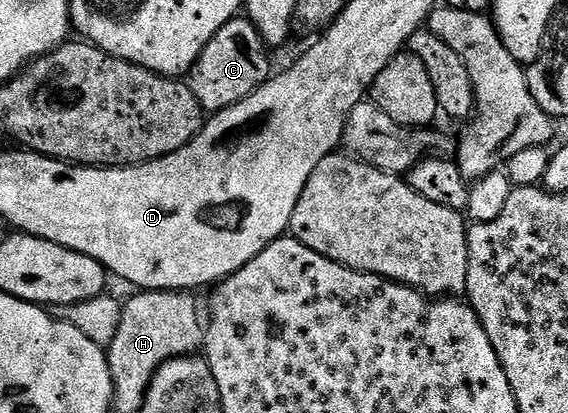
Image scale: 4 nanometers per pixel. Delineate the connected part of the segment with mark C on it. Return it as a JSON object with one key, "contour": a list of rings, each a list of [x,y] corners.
{"contour":[[[237,17],[222,25],[218,33],[202,49],[196,64],[187,72],[188,87],[198,97],[205,112],[215,113],[253,95],[273,74],[268,64],[269,48],[247,17]]]}

